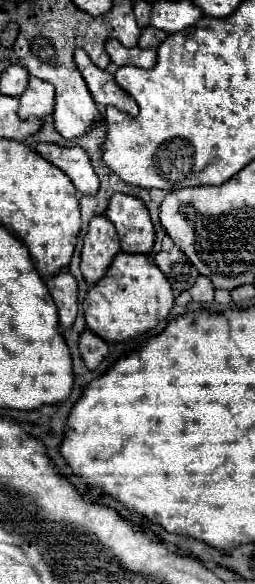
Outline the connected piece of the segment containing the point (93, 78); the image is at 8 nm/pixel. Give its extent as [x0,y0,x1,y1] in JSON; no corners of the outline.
[74,48,138,116]

